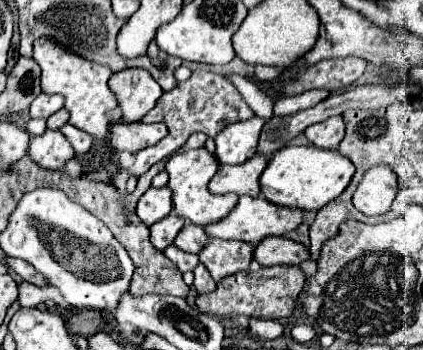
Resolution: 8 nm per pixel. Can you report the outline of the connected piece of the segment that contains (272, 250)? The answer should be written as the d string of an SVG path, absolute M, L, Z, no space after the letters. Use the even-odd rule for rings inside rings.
M271 236L271 238L263 238L255 246L253 258L261 266L279 266L279 264L299 266L303 260L309 258L309 250L303 244L293 242L289 238Z

